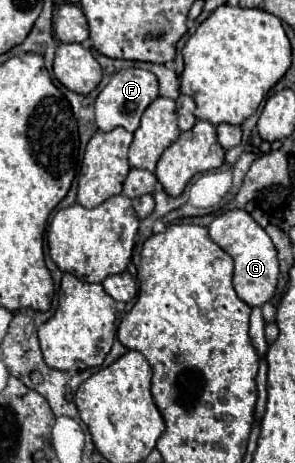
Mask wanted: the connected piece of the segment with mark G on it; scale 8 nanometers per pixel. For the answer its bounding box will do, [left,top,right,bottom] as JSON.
[209,210,279,308]

